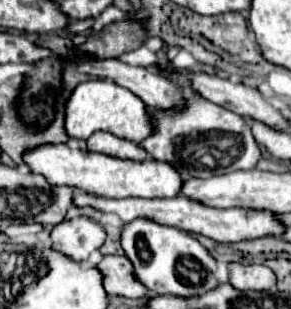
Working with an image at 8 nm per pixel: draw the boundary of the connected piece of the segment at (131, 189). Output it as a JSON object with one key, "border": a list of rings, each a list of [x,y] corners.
{"border":[[[46,144],[26,152],[24,162],[32,172],[46,176],[50,184],[74,186],[78,190],[86,190],[90,194],[104,198],[128,198],[128,196],[174,198],[182,192],[182,176],[178,174],[178,170],[172,168],[172,164],[168,162],[152,158],[136,162],[136,160],[124,160],[108,154],[72,148],[68,144]]]}

